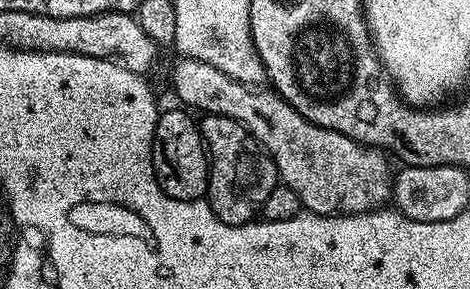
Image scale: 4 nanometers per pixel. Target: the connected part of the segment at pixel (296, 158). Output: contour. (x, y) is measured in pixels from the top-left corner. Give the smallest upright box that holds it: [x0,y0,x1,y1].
[171,57,392,215]

